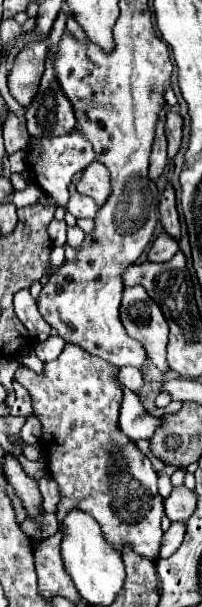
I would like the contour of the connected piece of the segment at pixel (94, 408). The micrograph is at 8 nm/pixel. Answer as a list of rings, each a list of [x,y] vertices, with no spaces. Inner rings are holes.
[[[66,343],[58,359],[44,365],[44,375],[38,375],[28,367],[20,367],[16,371],[16,381],[30,391],[34,415],[42,423],[40,447],[44,449],[48,471],[58,481],[62,491],[62,501],[58,505],[56,517],[62,521],[62,517],[66,517],[68,511],[82,509],[100,523],[104,537],[118,551],[122,549],[124,543],[128,543],[138,555],[156,561],[160,539],[163,536],[160,521],[164,517],[164,499],[158,493],[156,473],[150,465],[150,459],[136,449],[132,439],[128,439],[124,433],[118,431],[122,389],[116,375],[118,375],[118,367],[78,349],[76,345]]]

